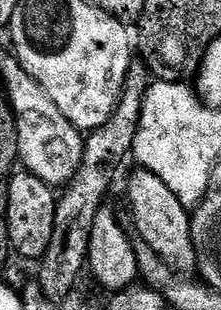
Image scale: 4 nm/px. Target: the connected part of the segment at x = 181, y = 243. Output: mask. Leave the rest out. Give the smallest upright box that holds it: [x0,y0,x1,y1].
[128,168,196,271]

